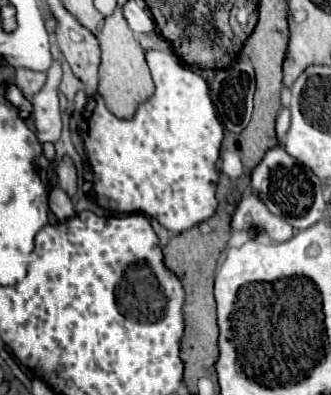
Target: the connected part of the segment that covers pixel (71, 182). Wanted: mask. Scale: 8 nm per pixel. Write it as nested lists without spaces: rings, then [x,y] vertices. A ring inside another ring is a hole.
[[[64,157],[58,167],[56,167],[56,173],[58,173],[58,183],[60,187],[72,197],[76,193],[76,169],[74,169],[74,163],[70,157]]]

